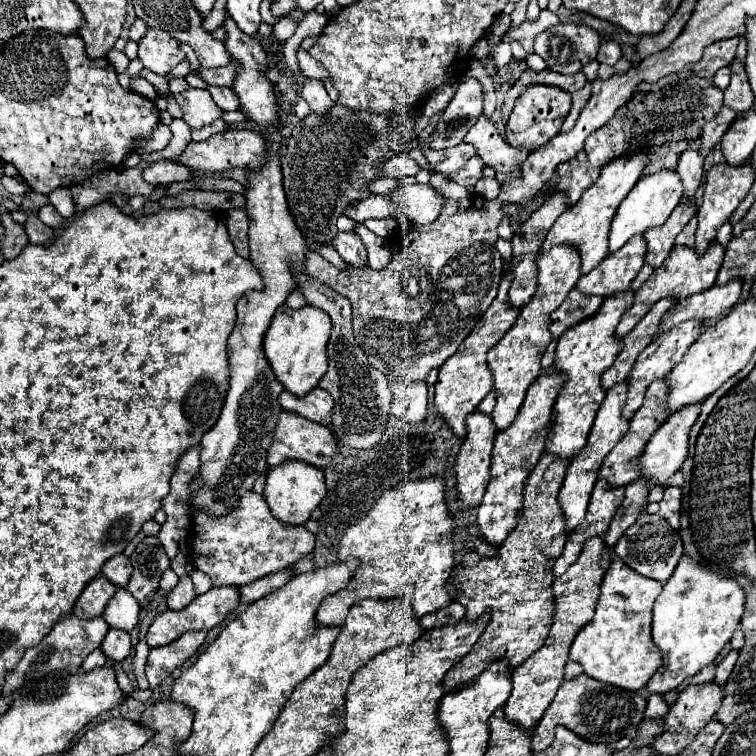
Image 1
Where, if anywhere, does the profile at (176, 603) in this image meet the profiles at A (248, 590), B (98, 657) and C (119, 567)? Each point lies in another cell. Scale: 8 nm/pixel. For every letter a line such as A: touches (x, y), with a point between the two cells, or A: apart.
A: apart
B: apart
C: apart

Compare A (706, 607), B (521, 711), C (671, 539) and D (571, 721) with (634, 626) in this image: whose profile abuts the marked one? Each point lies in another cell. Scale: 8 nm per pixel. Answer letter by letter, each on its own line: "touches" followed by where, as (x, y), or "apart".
A: touches (653, 639)
B: touches (594, 610)
C: touches (636, 572)
D: touches (612, 684)

